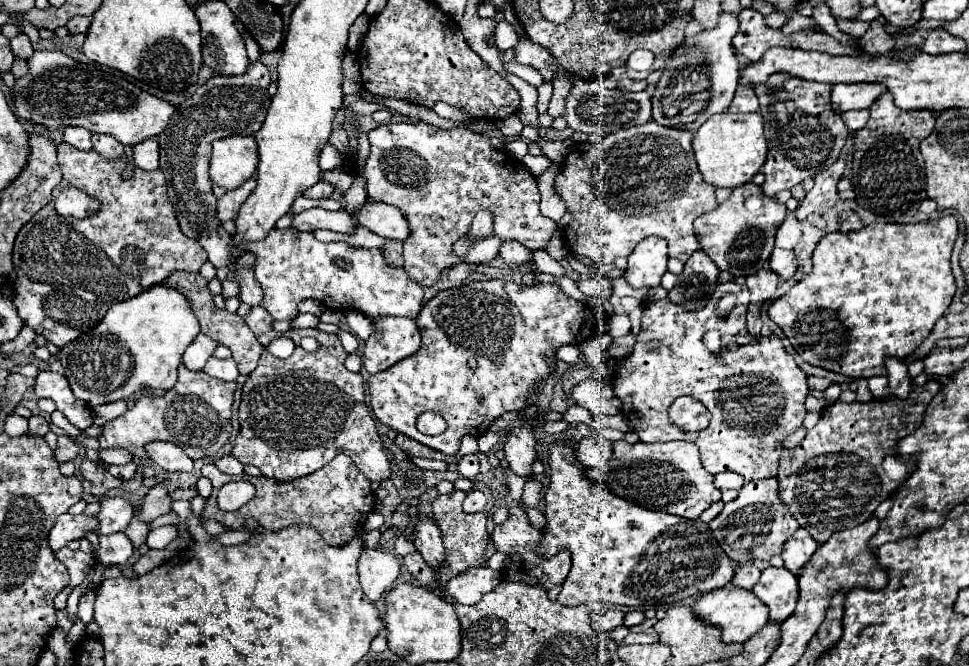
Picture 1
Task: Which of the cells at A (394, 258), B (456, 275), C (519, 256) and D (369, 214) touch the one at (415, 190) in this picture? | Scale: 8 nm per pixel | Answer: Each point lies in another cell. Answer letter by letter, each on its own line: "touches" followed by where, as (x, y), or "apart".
A: touches (401, 253)
B: touches (463, 261)
C: touches (514, 240)
D: touches (398, 210)

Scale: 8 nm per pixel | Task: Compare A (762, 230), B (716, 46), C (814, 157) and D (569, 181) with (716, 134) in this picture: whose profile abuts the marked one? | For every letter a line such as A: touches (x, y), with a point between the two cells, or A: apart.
A: touches (741, 184)
B: touches (708, 118)
C: touches (765, 139)
D: touches (697, 166)

